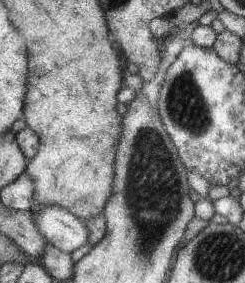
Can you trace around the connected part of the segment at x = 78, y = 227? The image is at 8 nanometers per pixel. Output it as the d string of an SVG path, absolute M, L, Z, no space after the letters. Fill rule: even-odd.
M44 205L38 211L31 211L32 219L40 235L49 245L62 253L70 253L86 243L89 229L85 222L67 209L58 205Z

